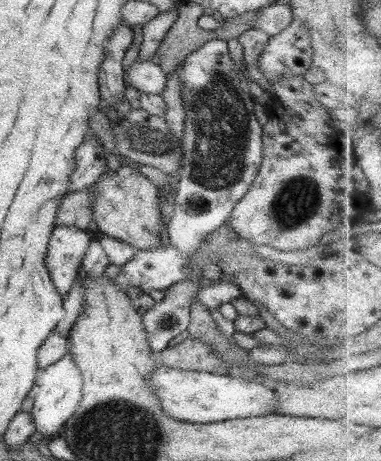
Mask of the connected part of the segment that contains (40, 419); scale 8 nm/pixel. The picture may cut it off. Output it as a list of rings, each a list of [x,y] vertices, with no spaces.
[[[70,352],[65,353],[61,359],[50,364],[47,368],[38,369],[35,384],[37,391],[33,409],[30,412],[34,418],[36,430],[43,434],[44,441],[61,435],[65,422],[79,408],[82,398],[82,386],[83,375],[81,369]]]

